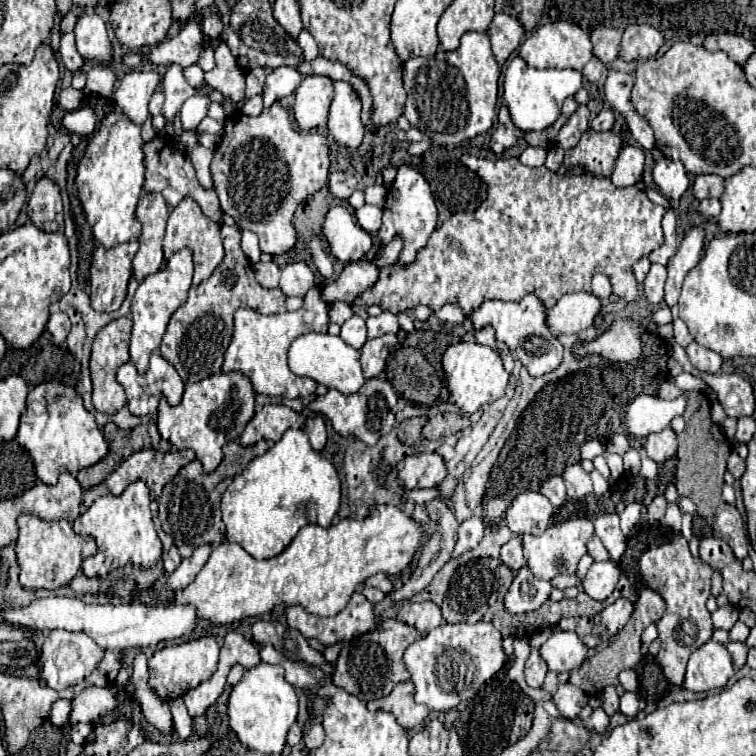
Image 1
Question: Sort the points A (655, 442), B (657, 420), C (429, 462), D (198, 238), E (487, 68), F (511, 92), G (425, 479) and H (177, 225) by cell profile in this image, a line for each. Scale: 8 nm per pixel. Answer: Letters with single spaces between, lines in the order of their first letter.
A
B
C G
D H
E
F

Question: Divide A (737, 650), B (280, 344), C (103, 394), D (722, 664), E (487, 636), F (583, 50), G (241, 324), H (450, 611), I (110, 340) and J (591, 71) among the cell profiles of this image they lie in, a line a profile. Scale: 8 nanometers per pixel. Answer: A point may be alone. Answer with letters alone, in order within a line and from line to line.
A
B G
C I
D
E
F
H
J

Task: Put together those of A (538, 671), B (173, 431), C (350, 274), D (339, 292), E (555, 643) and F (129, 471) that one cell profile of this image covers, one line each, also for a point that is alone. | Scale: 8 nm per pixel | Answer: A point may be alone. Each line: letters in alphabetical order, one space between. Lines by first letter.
A
B
C D
E
F

